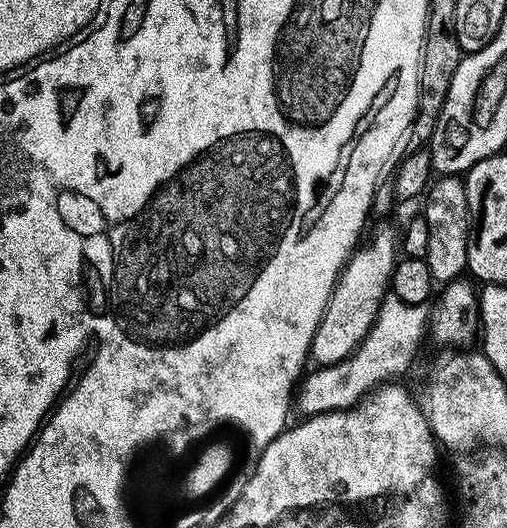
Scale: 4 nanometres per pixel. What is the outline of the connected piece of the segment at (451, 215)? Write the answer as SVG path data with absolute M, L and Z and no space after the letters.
M439 176L426 189L426 198L427 205L421 209L421 215L427 220L429 228L426 256L429 274L435 282L458 280L467 272L467 242L469 239L467 187L459 176Z

